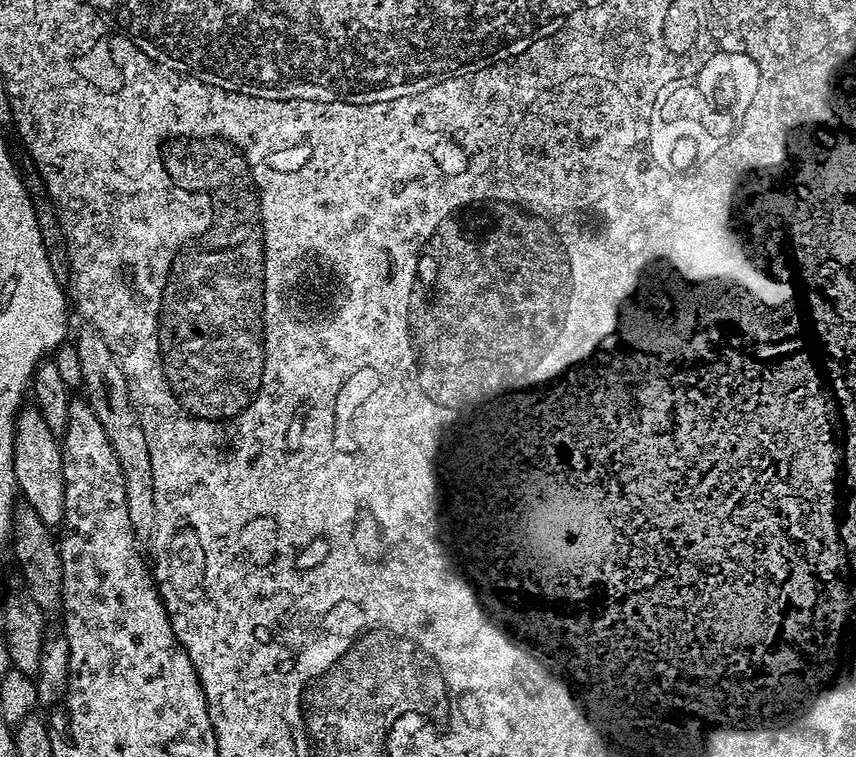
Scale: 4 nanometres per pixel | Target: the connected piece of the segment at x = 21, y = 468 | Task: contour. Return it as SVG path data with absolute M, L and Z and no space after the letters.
M35 406L21 407L19 414L16 415L14 474L16 487L23 503L29 504L49 528L59 529L64 523L64 503L66 502L64 454L61 441L50 430L50 426L46 426L46 418Z

